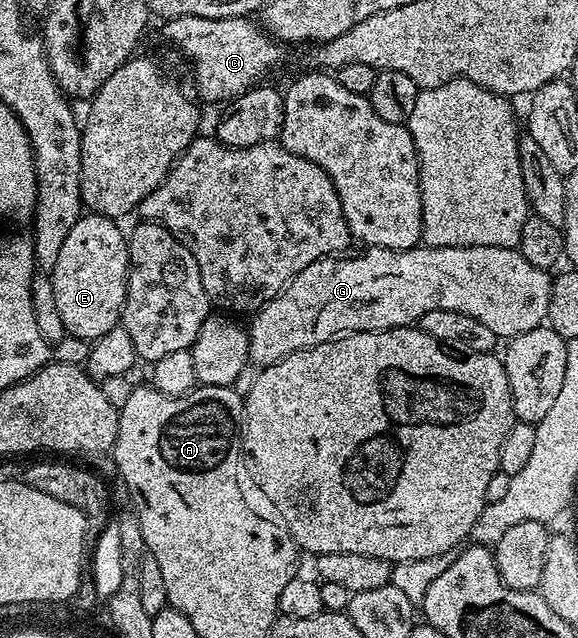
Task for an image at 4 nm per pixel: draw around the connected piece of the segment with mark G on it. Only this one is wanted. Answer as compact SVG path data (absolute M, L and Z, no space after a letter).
M418 244L412 250L388 250L378 246L370 246L360 251L354 258L350 256L320 258L315 264L303 268L303 272L296 274L288 284L281 290L281 293L269 301L262 310L258 310L252 315L253 322L247 326L249 336L249 359L248 361L256 365L257 368L273 366L275 363L283 360L292 353L299 352L303 349L310 349L312 346L321 345L324 342L332 342L338 336L347 334L358 334L359 332L371 332L372 330L394 330L397 326L413 326L420 323L427 312L436 310L450 310L451 312L463 312L463 316L472 316L473 319L482 322L486 328L491 328L498 339L510 340L521 333L531 332L532 329L540 327L549 317L549 301L551 300L551 288L553 283L550 275L546 271L540 270L534 264L529 264L517 248L508 250L498 246L427 246Z

